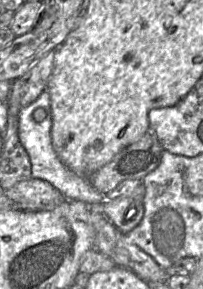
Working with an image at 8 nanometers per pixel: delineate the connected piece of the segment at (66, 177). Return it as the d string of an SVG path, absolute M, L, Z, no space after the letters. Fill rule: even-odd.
M45 90L35 101L23 107L19 112L18 137L31 162L31 177L49 182L68 200L79 200L89 205L102 205L105 195L98 192L85 177L78 176L69 170L58 158L52 144L51 128L50 94ZM37 108L43 108L46 111L46 117L41 122L36 122L33 119L33 112Z

